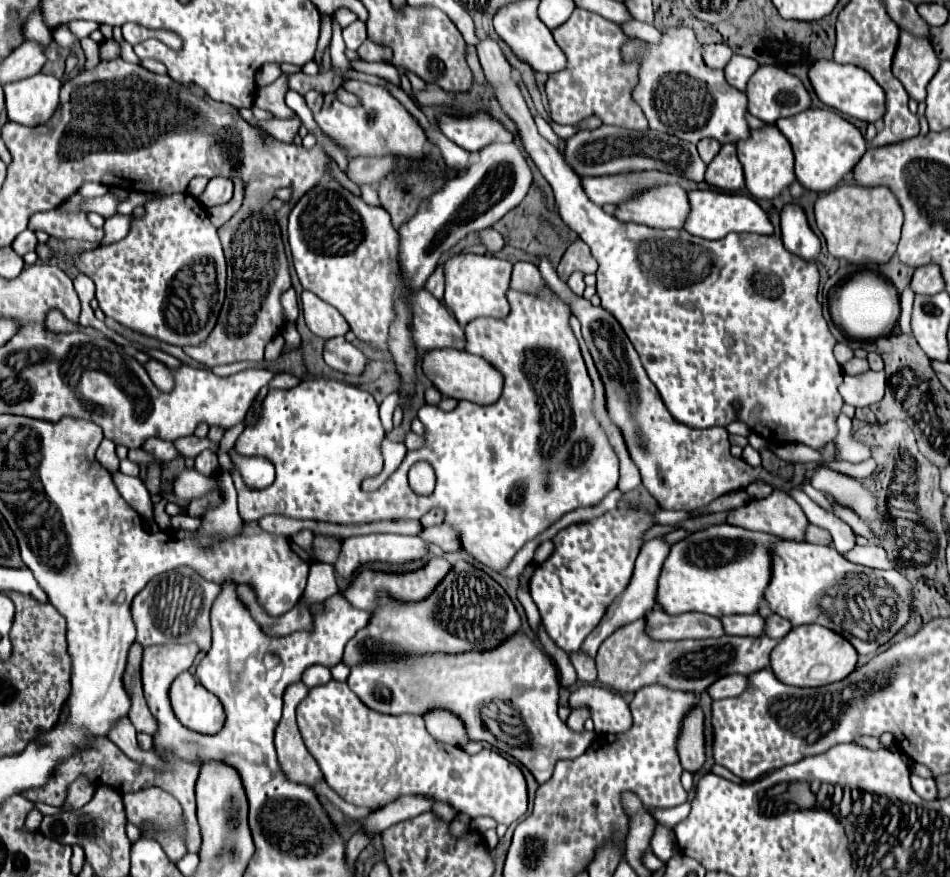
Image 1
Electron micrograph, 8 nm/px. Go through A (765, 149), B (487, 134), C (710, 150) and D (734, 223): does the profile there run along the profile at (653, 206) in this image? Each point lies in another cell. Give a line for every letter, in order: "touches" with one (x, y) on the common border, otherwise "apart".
A: apart
B: apart
C: apart
D: touches (689, 209)

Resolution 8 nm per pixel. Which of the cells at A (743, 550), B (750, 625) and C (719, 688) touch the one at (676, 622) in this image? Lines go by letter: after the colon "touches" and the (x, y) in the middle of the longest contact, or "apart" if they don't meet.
A: touches (690, 611)
B: touches (722, 626)
C: apart

